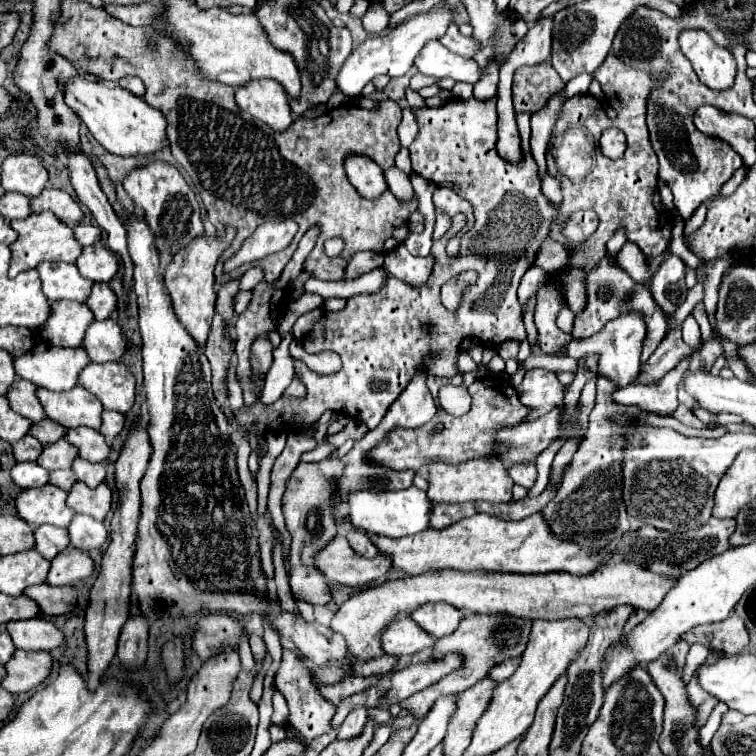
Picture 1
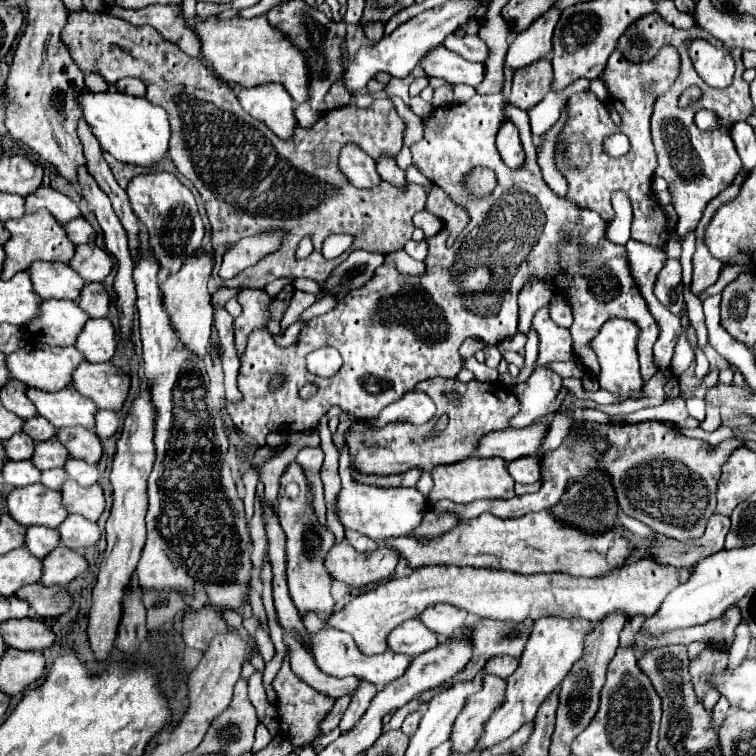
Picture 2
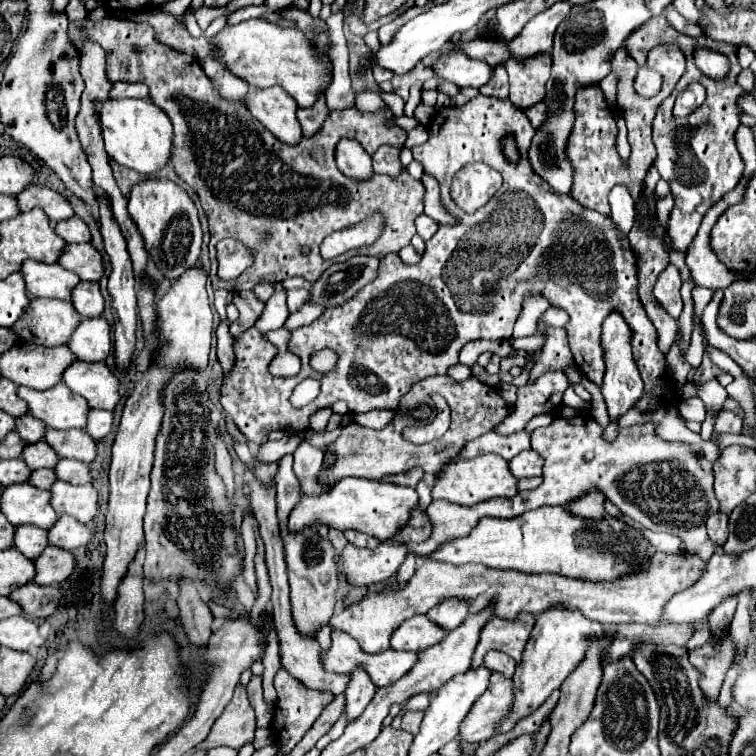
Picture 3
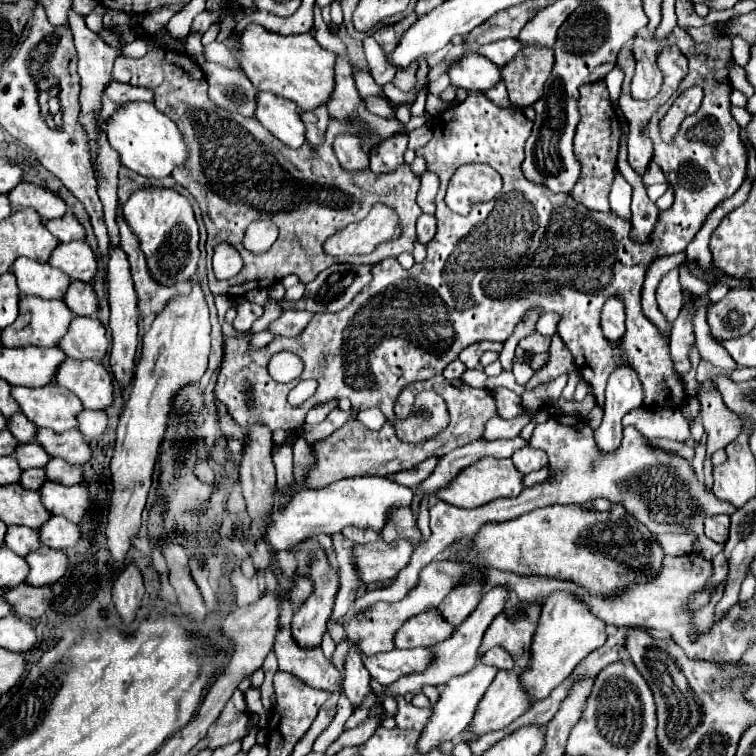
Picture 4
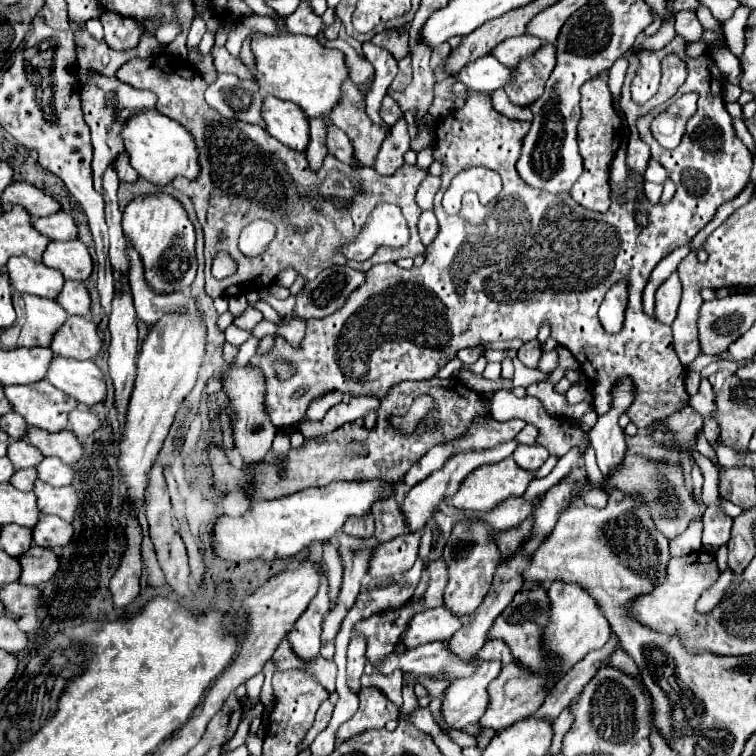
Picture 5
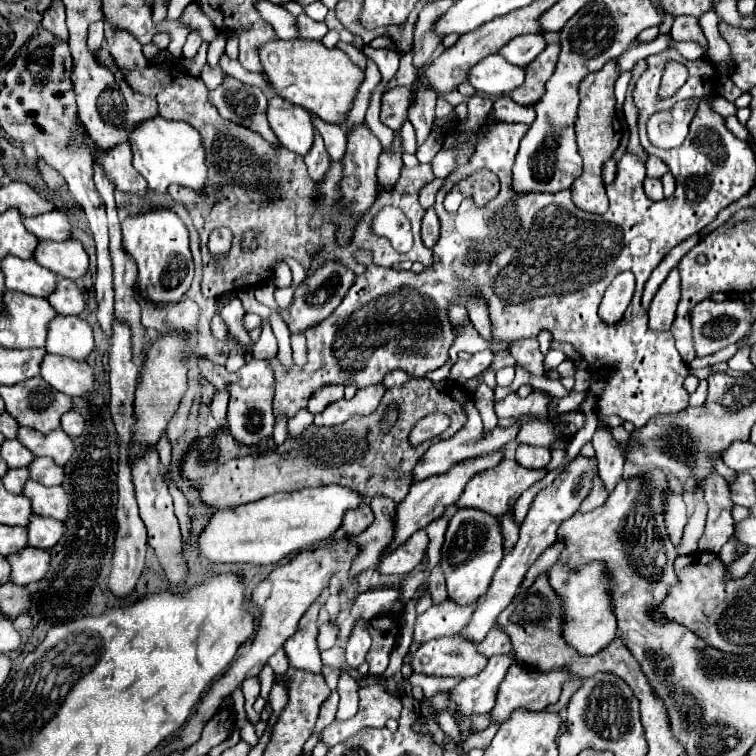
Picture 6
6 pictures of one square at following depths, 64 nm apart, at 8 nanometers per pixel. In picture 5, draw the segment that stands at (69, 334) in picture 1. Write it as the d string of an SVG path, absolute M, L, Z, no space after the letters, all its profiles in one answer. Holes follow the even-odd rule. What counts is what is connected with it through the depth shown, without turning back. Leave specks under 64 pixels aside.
M12 294L12 304L16 308L14 326L20 330L20 336L28 332L28 344L32 346L48 346L52 334L64 324L68 314L54 300L38 298L30 294Z

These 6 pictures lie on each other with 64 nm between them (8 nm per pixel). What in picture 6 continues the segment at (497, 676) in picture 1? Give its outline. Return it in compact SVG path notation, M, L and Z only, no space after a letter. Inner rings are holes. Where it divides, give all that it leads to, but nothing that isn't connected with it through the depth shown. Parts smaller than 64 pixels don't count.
M494 624L492 632L488 632L488 636L478 644L478 650L486 658L490 658L490 656L496 656L496 654L508 654L508 652L512 652L512 644L510 644L506 632L498 624Z

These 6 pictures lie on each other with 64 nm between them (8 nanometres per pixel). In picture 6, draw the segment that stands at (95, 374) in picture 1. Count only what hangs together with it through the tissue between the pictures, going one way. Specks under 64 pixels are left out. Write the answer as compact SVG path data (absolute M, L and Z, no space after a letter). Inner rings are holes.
M44 354L40 362L40 376L58 392L68 396L84 396L94 388L92 368L84 360L68 356Z

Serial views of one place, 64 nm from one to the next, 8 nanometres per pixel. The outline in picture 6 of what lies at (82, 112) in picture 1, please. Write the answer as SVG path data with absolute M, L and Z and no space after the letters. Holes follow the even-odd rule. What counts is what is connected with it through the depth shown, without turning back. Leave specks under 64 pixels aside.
M156 116L152 120L142 122L132 134L130 134L130 146L134 152L134 168L146 178L150 190L164 194L168 186L180 184L196 194L206 196L208 188L208 166L206 166L206 152L204 144L200 140L200 132L192 128L186 122L176 120L164 120L162 116Z

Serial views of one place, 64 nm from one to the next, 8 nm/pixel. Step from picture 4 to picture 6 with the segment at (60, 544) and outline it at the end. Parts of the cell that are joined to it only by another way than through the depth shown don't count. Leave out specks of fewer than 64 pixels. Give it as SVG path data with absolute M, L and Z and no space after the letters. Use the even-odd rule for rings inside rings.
M34 514L30 524L26 526L26 530L28 530L28 546L50 550L64 536L64 528L66 528L64 522Z

